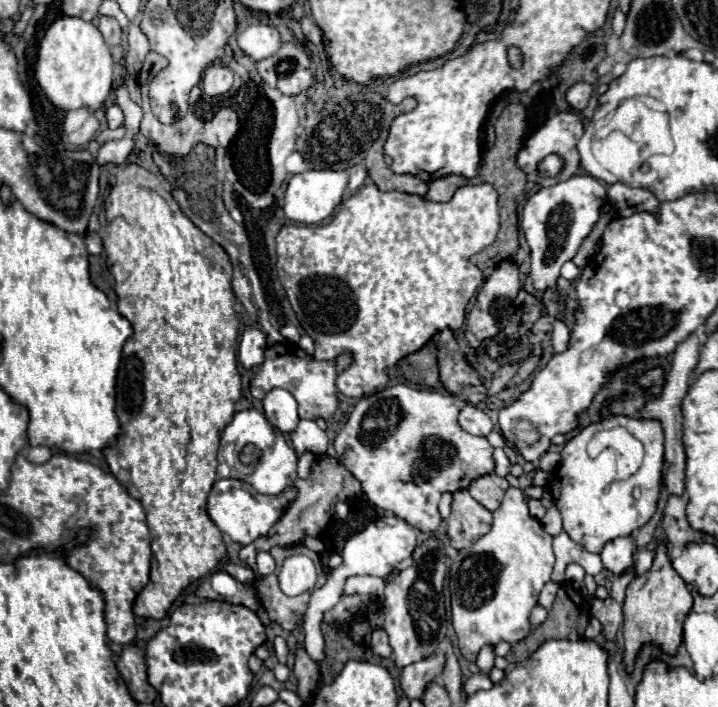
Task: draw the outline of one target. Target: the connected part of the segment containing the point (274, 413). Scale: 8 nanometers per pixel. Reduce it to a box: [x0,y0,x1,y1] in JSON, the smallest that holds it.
[264,388,298,432]

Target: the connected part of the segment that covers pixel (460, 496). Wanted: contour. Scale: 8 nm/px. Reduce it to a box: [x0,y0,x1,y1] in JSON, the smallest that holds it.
[446,490,492,550]

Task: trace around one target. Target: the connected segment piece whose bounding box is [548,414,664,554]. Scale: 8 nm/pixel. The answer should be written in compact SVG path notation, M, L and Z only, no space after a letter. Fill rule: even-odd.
M608 416L602 418L596 424L586 426L578 436L568 440L560 452L562 464L552 472L548 480L548 488L552 492L554 504L562 516L562 528L564 532L580 546L584 546L588 552L602 552L604 544L618 536L630 536L632 530L644 526L656 512L658 498L660 498L660 486L662 486L662 466L664 466L664 432L658 420L646 420L646 418L632 418L632 416ZM612 426L624 426L630 434L634 434L644 444L644 460L636 474L632 474L624 482L612 482L604 490L594 490L580 482L580 456L586 450L586 442L592 438L594 432L612 428Z

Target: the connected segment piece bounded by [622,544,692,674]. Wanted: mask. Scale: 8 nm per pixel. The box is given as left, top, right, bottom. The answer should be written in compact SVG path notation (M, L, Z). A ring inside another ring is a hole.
M660 544L656 550L654 564L650 572L646 572L642 578L636 578L626 588L626 600L624 600L624 664L626 672L632 674L636 656L644 644L656 644L664 654L676 656L678 646L682 644L682 624L692 610L692 594L686 586L686 582L674 572L670 566L670 560L666 556L666 544Z

